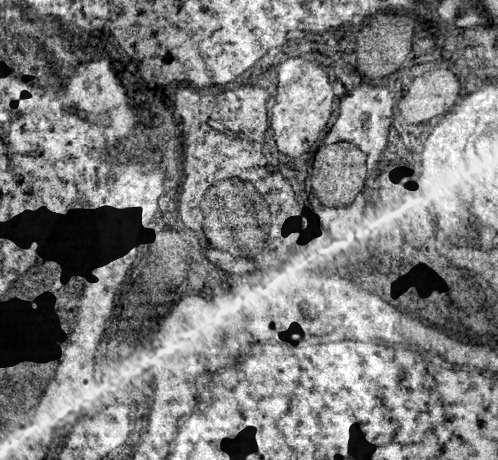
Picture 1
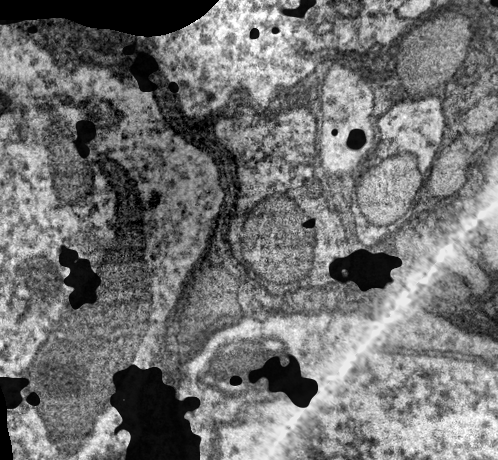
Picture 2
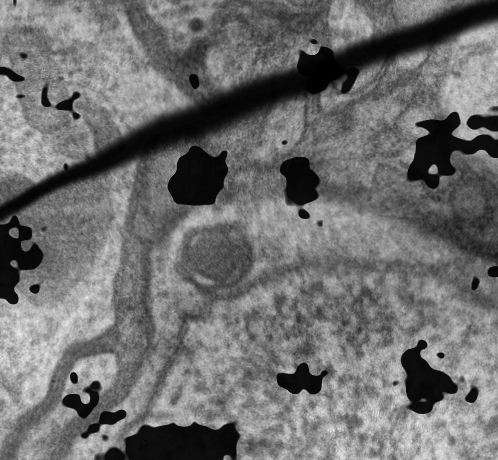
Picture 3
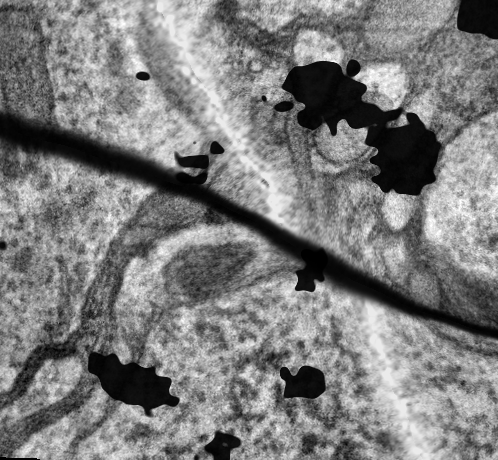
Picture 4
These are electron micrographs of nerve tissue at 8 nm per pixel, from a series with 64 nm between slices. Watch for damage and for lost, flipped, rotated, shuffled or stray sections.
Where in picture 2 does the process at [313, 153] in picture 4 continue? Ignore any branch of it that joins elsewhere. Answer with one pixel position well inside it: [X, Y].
[365, 231]

